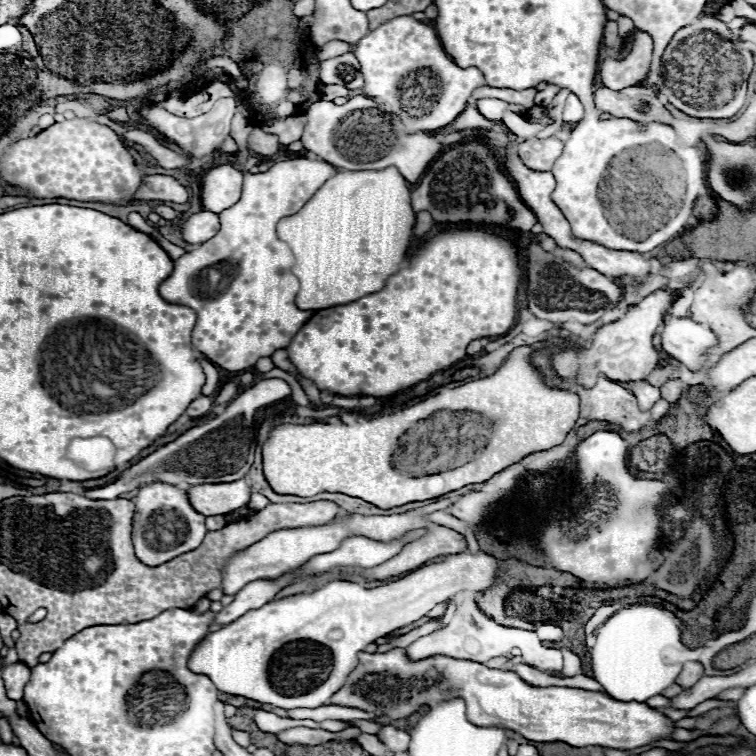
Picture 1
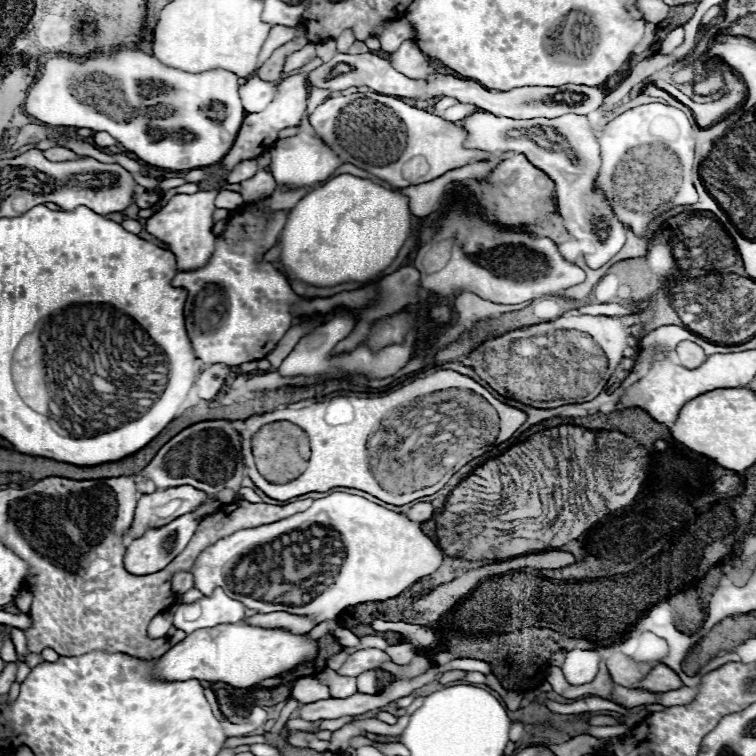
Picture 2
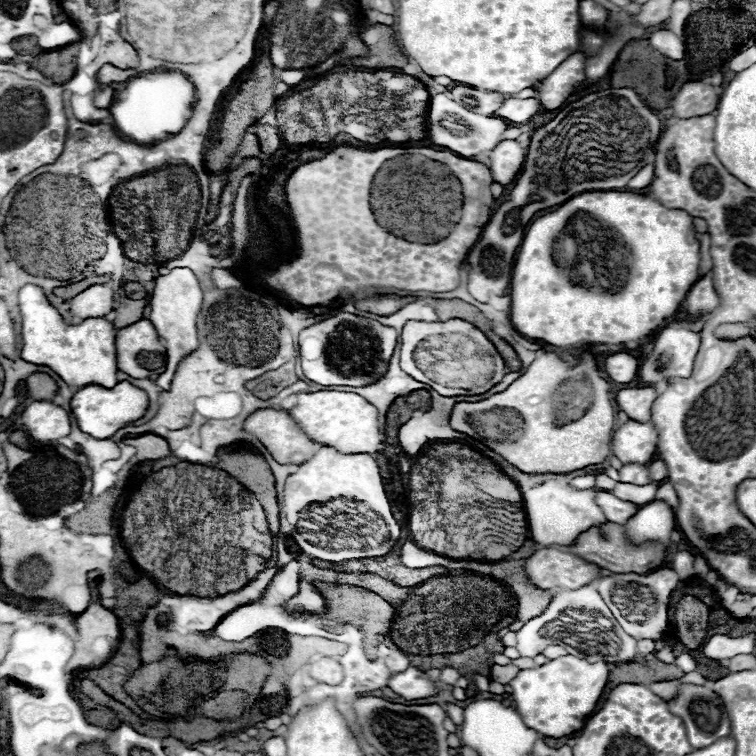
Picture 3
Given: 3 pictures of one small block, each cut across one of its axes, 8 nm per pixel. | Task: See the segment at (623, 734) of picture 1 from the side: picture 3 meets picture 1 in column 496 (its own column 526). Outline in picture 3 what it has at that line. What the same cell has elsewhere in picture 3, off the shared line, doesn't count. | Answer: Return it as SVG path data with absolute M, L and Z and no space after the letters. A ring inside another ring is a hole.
M568 654L538 668L520 670L508 684L512 688L514 708L522 716L522 722L544 736L562 738L576 730L582 730L586 718L596 708L596 702L608 682L608 672L610 670L606 662L590 664Z

